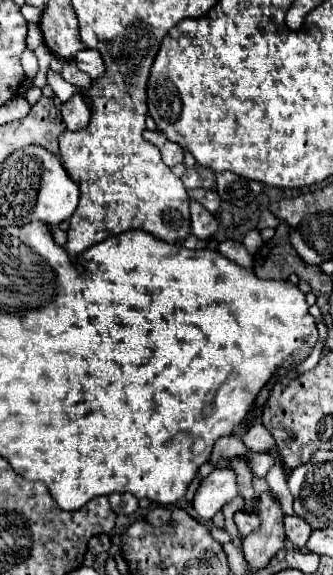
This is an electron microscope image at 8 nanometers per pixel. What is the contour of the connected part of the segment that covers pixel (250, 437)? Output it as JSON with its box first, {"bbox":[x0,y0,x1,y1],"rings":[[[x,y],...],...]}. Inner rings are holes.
{"bbox":[242,422,274,452],"rings":[[[256,422],[254,426],[250,426],[250,430],[242,436],[242,442],[252,452],[268,452],[268,448],[274,446],[274,438],[270,436],[270,432],[264,428],[262,422]]]}

